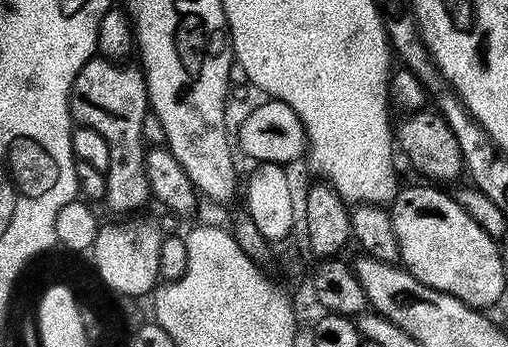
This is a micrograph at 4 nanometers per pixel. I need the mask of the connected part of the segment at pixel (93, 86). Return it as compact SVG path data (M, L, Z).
M95 56L80 68L70 89L70 117L78 126L88 126L108 140L110 153L109 177L126 178L126 186L107 185L104 206L115 210L115 215L130 216L141 208L152 195L146 171L147 145L142 141L144 116L148 113L146 78L137 65L122 65Z

